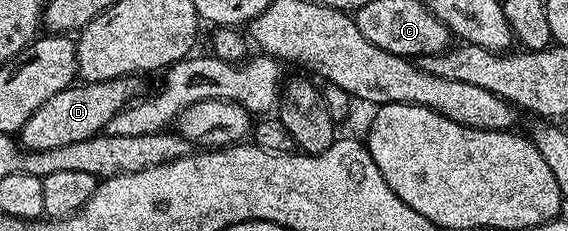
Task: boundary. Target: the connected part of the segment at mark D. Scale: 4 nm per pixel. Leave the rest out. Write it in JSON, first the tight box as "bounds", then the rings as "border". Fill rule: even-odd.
{"bounds":[20,75,140,152],"border":[[[138,75],[118,76],[115,80],[102,80],[96,84],[83,82],[79,84],[80,88],[72,86],[61,90],[39,107],[22,127],[20,145],[28,151],[40,152],[70,146],[73,142],[100,135],[108,122],[140,95],[139,80]]]}

